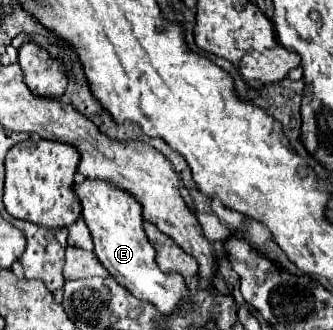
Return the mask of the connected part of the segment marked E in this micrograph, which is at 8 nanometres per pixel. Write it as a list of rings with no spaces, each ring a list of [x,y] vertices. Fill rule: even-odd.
[[[84,180],[74,186],[74,194],[82,204],[82,218],[94,238],[94,252],[102,266],[136,298],[152,302],[162,314],[182,308],[188,288],[180,274],[164,274],[156,264],[156,248],[144,232],[142,204],[136,198],[106,180]]]

